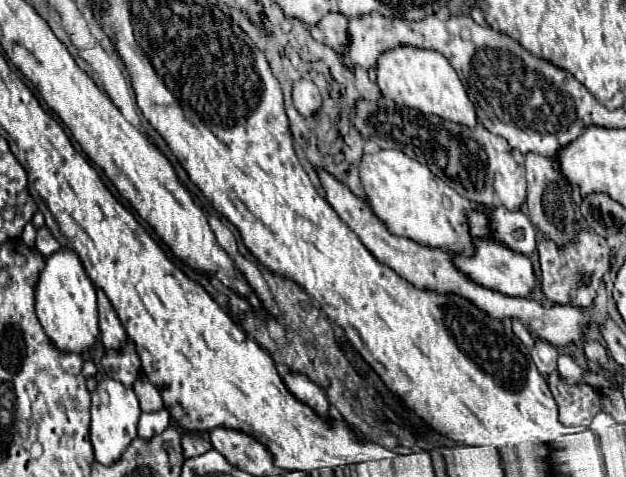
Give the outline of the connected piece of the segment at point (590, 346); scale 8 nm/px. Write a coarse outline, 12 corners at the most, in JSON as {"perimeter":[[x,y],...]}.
{"perimeter":[[598,340],[584,346],[584,354],[590,362],[604,364],[608,360],[606,348]]}

